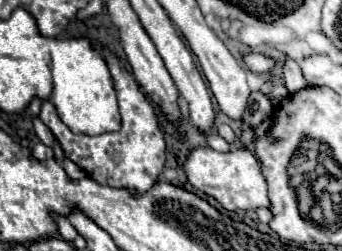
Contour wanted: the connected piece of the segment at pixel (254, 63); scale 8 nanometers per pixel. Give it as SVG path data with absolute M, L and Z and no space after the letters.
M245 53L243 63L251 73L261 75L261 73L271 73L273 67L277 65L277 59L265 53Z

